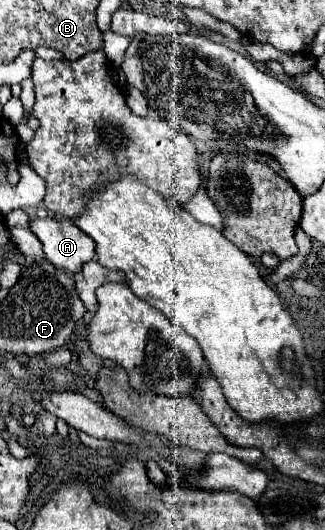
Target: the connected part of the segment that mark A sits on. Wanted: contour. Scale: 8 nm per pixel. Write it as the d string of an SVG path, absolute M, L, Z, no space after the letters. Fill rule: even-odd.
M36 218L30 228L44 244L46 260L68 274L76 274L84 262L94 258L94 242L72 220Z

